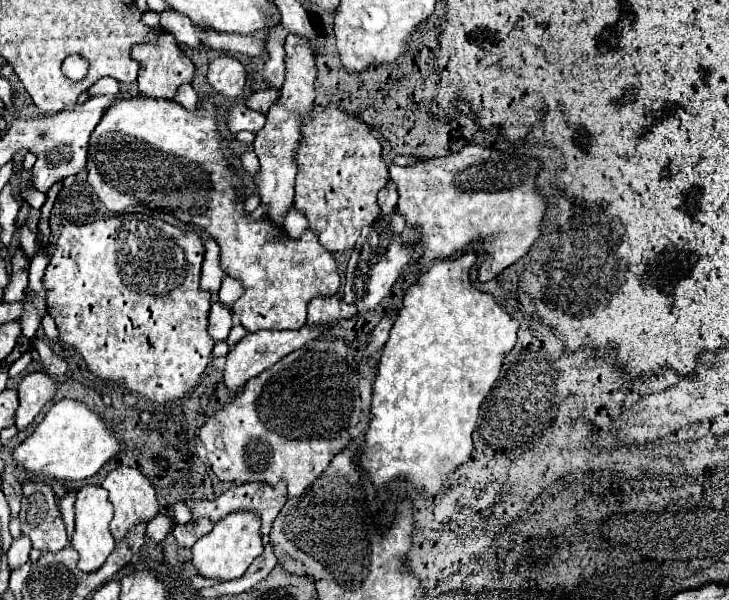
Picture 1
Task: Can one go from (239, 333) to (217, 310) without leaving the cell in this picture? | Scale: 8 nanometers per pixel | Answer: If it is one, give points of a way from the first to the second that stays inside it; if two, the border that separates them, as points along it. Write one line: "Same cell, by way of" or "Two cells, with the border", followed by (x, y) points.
Two cells, with the border (226, 341), (228, 339), (228, 336), (230, 335), (234, 318)

